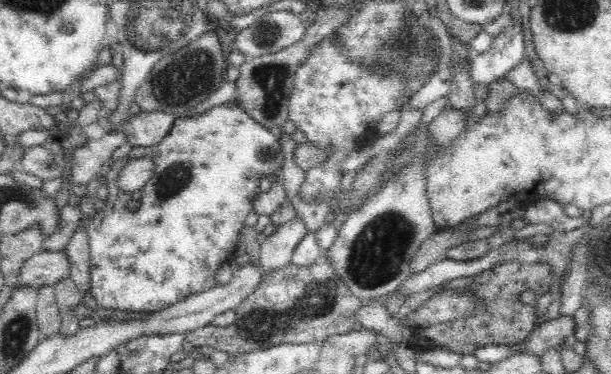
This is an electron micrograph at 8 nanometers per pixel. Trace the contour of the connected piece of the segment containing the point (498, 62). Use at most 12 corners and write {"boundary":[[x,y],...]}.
{"boundary":[[514,17],[487,52],[472,55],[473,88],[505,77],[525,55]]}

